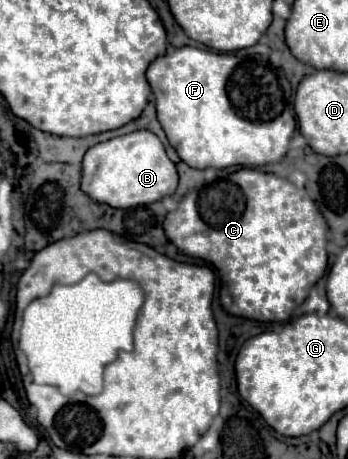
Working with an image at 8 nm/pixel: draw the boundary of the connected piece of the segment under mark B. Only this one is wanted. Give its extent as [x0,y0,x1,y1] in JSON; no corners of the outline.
[81,130,177,208]

